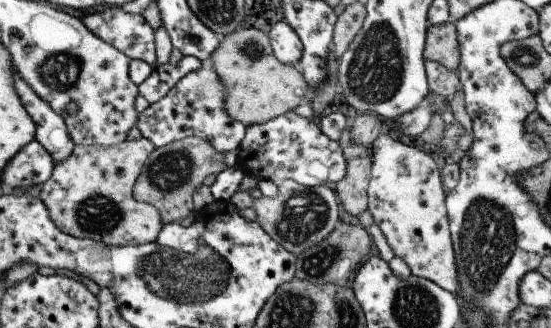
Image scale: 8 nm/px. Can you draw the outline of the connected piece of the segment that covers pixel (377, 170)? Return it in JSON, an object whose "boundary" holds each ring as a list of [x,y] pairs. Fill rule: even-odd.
{"boundary":[[[387,128],[370,147],[371,178],[368,210],[395,256],[402,258],[413,276],[440,286],[460,299],[460,280],[448,226],[446,191],[438,165],[430,154],[399,142]]]}

